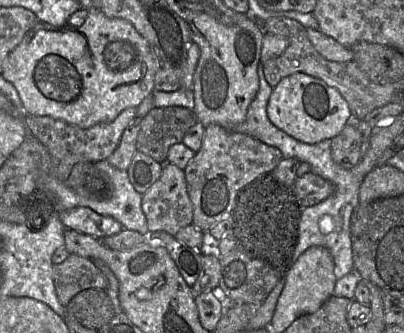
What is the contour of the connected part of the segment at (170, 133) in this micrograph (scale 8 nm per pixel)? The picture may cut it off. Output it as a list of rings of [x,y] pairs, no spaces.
[[[154,107],[141,120],[136,149],[165,164],[169,148],[182,143],[185,133],[197,122],[195,112],[186,107]]]

